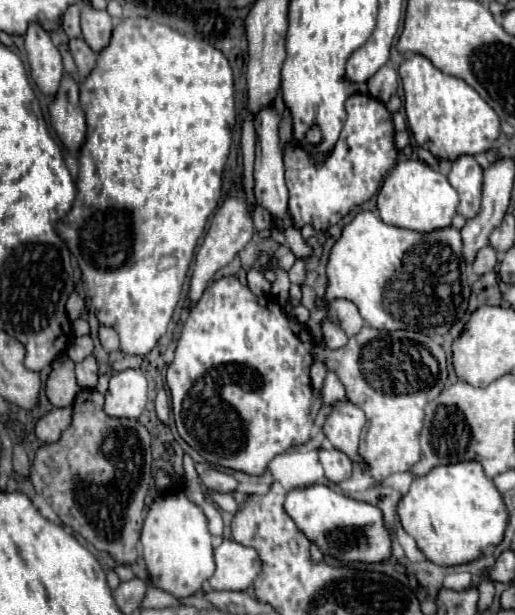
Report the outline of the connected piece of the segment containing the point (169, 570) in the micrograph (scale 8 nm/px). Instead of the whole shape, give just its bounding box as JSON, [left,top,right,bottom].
[141,491,215,599]

